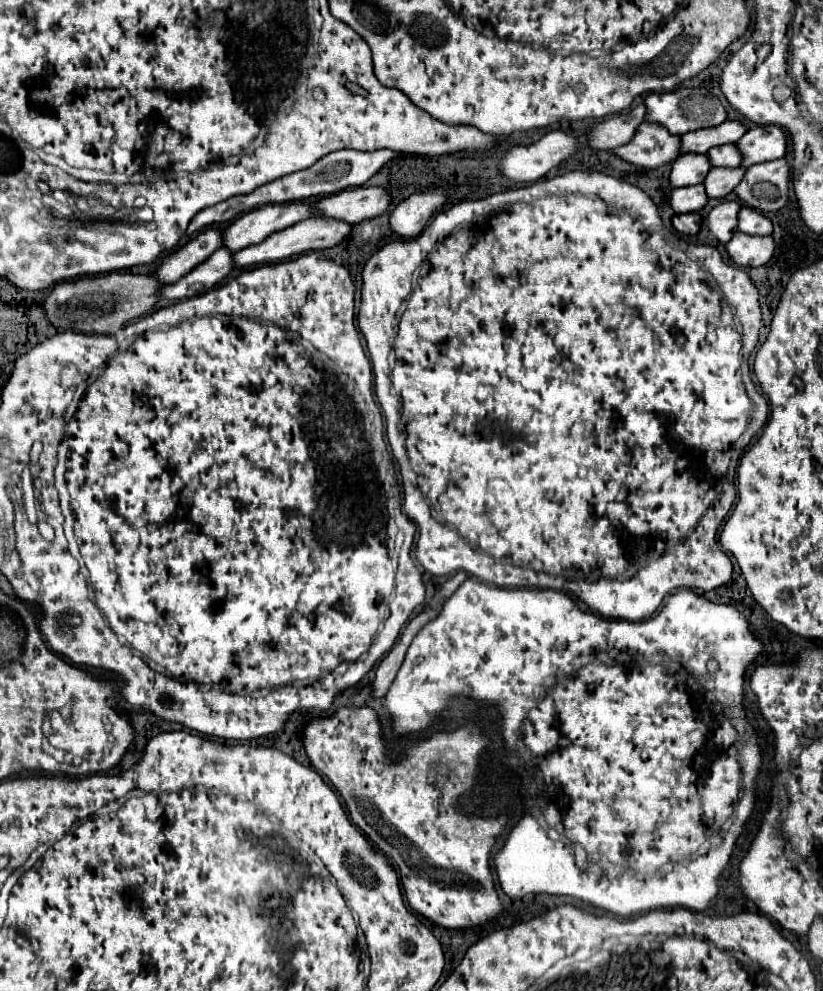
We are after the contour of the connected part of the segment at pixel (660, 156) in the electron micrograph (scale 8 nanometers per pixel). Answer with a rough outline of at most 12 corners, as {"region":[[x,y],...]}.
{"region":[[642,123],[612,149],[626,163],[656,169],[678,157],[680,137]]}

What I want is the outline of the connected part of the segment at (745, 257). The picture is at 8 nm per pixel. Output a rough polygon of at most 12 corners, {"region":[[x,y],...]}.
{"region":[[736,233],[726,243],[738,267],[762,267],[774,239]]}

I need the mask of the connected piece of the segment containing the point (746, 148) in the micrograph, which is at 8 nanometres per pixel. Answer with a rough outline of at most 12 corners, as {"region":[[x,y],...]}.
{"region":[[752,127],[736,141],[742,167],[786,153],[780,127]]}

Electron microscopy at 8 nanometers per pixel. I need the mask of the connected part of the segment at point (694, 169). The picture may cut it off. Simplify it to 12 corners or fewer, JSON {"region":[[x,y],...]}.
{"region":[[680,155],[672,163],[670,185],[702,183],[712,167],[706,155]]}

